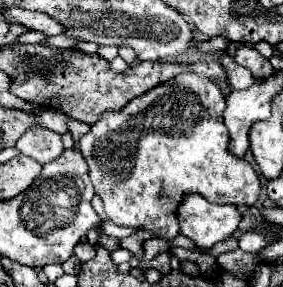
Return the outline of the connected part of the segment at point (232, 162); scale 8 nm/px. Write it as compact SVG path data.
M182 74L130 100L118 112L106 112L90 132L80 138L80 152L90 168L90 180L104 202L106 216L128 228L150 230L156 238L172 240L178 228L178 204L188 194L202 194L208 201L236 206L254 206L260 196L260 176L244 156L230 152L230 134L222 124L226 100L222 90L198 74Z

